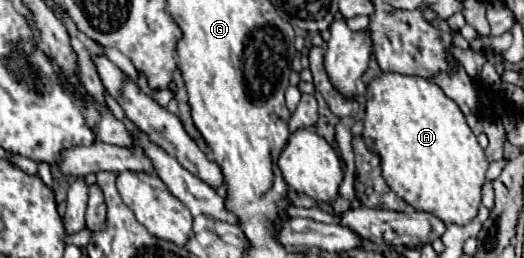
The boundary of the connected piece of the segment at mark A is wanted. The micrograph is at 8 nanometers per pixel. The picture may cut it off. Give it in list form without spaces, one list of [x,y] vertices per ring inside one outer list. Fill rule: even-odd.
[[[381,73],[379,77],[375,77],[367,89],[365,89],[365,129],[363,129],[363,141],[367,145],[369,151],[377,153],[379,159],[381,159],[381,169],[383,169],[383,179],[387,181],[387,185],[391,187],[391,191],[401,197],[407,205],[411,205],[413,209],[419,209],[419,211],[429,211],[433,213],[435,217],[439,217],[441,221],[445,221],[447,225],[449,223],[457,223],[457,225],[465,225],[469,223],[475,215],[477,215],[477,207],[481,205],[481,185],[485,183],[485,171],[489,167],[487,159],[485,159],[485,153],[477,141],[477,137],[473,135],[473,131],[469,129],[469,125],[465,123],[465,117],[461,113],[461,109],[457,107],[457,103],[453,99],[449,99],[443,89],[439,85],[435,85],[433,81],[427,81],[423,77],[407,77],[407,75],[401,75],[401,73]]]

